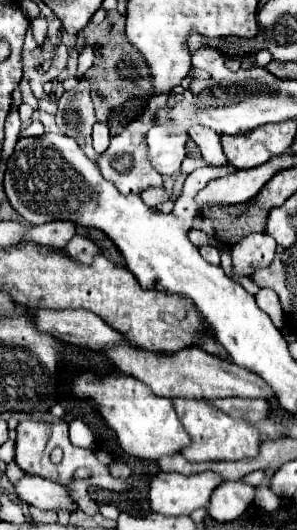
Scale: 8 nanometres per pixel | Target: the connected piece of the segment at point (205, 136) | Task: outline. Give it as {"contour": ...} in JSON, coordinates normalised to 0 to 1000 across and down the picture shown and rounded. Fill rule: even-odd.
{"contour":[[[643,240],[636,243],[636,258],[663,270],[663,277],[677,281],[677,292],[684,292],[684,304],[697,311],[724,311],[724,315],[744,315],[744,311],[764,311],[764,296],[751,289],[751,274],[744,274],[744,258],[710,247],[710,243],[684,243],[684,240]]]}

